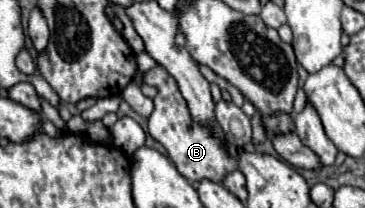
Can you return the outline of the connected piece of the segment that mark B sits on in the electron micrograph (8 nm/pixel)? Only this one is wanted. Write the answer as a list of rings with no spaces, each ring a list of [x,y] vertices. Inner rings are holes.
[[[154,67],[144,75],[146,85],[154,85],[158,89],[158,95],[154,97],[154,111],[148,117],[148,131],[150,135],[162,143],[168,151],[168,157],[176,165],[182,177],[188,181],[202,181],[210,179],[214,183],[220,183],[228,173],[238,169],[237,161],[232,157],[229,151],[224,147],[220,139],[214,139],[208,129],[200,127],[190,119],[188,107],[184,97],[180,95],[176,81],[168,75],[164,67]]]

